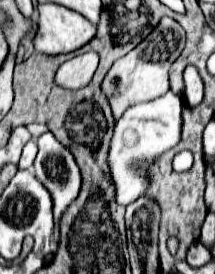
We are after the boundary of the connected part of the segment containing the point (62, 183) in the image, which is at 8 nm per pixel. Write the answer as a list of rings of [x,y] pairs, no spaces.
[[[44,133],[38,137],[34,169],[38,181],[44,183],[54,199],[54,217],[58,221],[62,211],[80,191],[80,171],[74,163],[74,157],[62,143],[54,139],[54,135]]]

